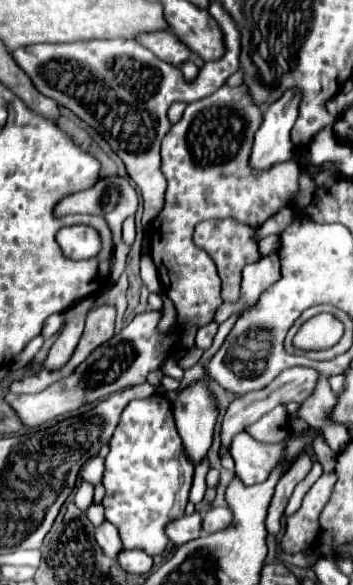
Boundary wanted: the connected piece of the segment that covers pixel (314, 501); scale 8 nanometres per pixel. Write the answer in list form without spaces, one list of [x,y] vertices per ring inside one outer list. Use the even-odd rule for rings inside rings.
[[[324,473],[306,493],[300,509],[294,515],[286,517],[286,533],[281,539],[281,549],[292,549],[292,553],[298,553],[304,551],[310,545],[310,541],[316,539],[320,531],[318,517],[330,499],[334,483],[336,483],[336,475]]]

